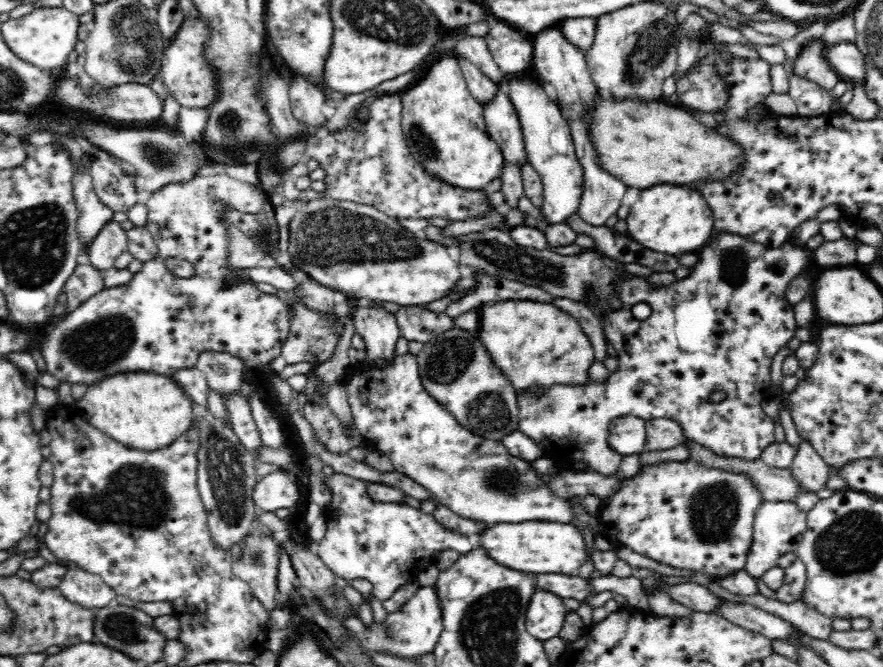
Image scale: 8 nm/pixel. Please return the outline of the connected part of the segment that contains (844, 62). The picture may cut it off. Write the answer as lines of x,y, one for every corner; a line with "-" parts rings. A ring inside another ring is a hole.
850,42
829,44
825,56
834,70
838,71
838,75
861,84
866,78
864,57
854,44

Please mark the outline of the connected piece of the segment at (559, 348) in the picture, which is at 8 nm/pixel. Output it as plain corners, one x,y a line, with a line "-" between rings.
532,299
506,300
490,306
486,304
480,314
482,322
476,333
478,339
484,343
492,363
496,363
496,367
512,381
516,394
527,391
532,385
538,385
538,391
543,393
553,384
583,385
592,381
587,373
590,365
596,361
592,343
576,318
561,308

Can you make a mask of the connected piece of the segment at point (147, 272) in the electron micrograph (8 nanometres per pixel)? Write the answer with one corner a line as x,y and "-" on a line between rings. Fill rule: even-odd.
225,173
214,175
200,175
192,180
186,180
185,182
176,182
176,184
168,184
164,188
160,188
158,192
152,192
149,200
147,201
148,218
145,224
146,230
150,232
152,238
155,240
157,246
157,255
152,260
147,260
142,263
142,269
139,272
133,274
133,277
129,280
128,284
123,284
119,287
108,288
102,290
99,294
92,296
89,300
86,300
74,308
72,312
62,316
60,322
56,322
52,325
52,330
47,334
47,331
43,331
39,336
39,344
37,348
42,353
44,360
47,363
47,372
52,374
54,378
57,378
61,382
68,382
69,384
94,384
99,380
106,379
107,376
112,376
115,373
127,373
127,372
153,372
160,373
166,376
173,376
176,371
182,368
192,368
196,364
196,360
200,352
204,350
214,350
218,352
228,352
240,359
244,359
248,365
257,367
265,367
277,356
281,355
281,348
286,338
288,338
288,332
290,330
289,308
279,300
276,295
264,294
256,288
252,279
248,276
242,275
236,277
232,283
226,281
226,276
230,276
232,272
238,272
238,269
231,268
228,265
228,240
230,236
226,233
226,228
222,225
222,216
224,216
224,206
229,206
233,210
236,210
237,217
241,214
256,214
260,212
264,206
268,203
266,193
261,186
252,185
242,180
235,180
-
167,258
178,258
180,260
188,260
195,268
195,273
189,278
181,278
172,273
166,267
164,261

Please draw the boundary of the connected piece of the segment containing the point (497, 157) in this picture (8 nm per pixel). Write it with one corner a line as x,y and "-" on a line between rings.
450,54
438,56
429,63
422,74
411,85
399,92
401,94
402,112
401,125
406,141
414,160
424,166
434,177
464,190
480,190
499,176
505,164
500,146
488,132
484,117
483,106
469,92
460,65

